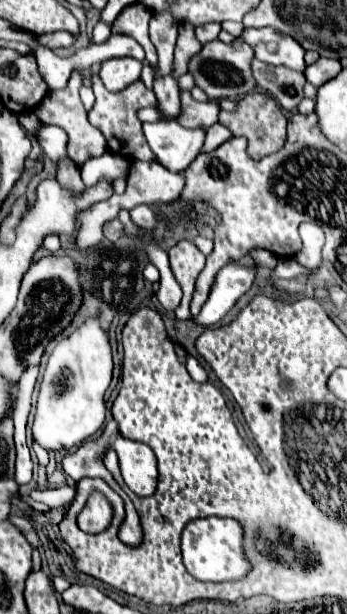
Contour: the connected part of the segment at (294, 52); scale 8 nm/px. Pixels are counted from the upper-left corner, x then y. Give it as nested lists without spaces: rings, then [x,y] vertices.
[[[271,27],[263,29],[243,29],[241,39],[249,43],[255,51],[255,57],[269,65],[283,65],[293,71],[305,71],[305,49],[291,39]]]

